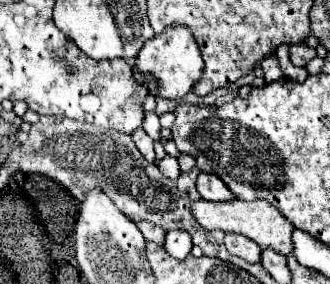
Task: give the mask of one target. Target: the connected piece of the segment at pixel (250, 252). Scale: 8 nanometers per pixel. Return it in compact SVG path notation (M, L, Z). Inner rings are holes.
M225 233L225 247L231 255L237 255L249 263L259 263L259 255L261 255L261 247L255 245L255 241L243 237L243 235L235 235L235 233Z

